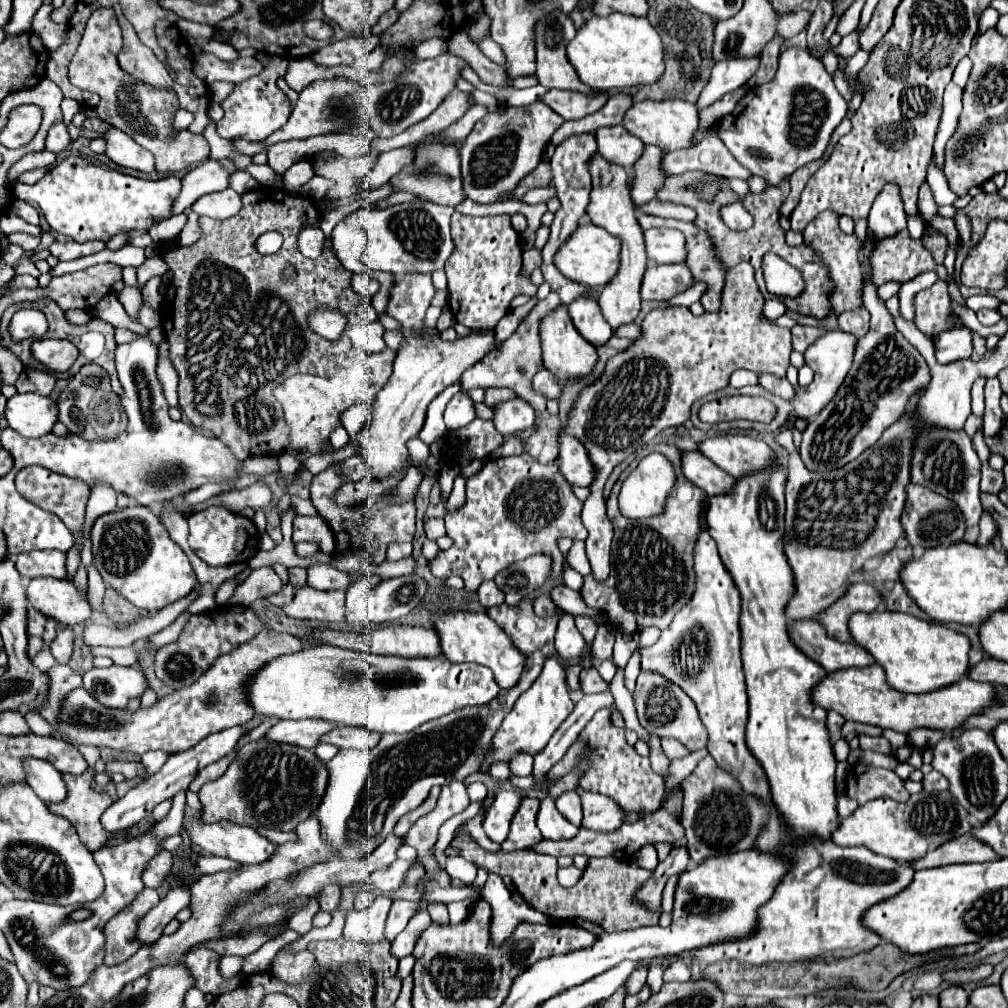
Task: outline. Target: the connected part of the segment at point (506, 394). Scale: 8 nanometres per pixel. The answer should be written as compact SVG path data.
M488 389L484 403L494 409L496 405L500 405L504 401L510 401L510 399L514 399L514 391L508 391L508 389Z

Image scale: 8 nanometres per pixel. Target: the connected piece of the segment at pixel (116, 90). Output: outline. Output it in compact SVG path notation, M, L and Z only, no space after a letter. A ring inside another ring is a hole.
M98 9L90 15L86 23L84 37L76 55L70 61L70 83L78 89L92 91L100 95L100 105L96 107L98 117L114 125L116 129L130 135L138 145L148 149L156 157L156 170L160 173L176 173L180 169L206 161L210 157L210 145L202 135L192 135L190 131L180 131L176 137L170 137L170 123L176 111L176 93L174 91L156 91L144 83L132 83L124 71L120 71L117 55L123 46L122 31L116 13L112 9Z

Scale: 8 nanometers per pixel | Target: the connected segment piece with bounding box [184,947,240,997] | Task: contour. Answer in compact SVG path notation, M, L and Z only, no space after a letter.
M206 947L194 949L184 957L184 963L188 963L188 969L194 973L196 987L212 997L230 993L240 987L240 973L230 979L220 975L220 969L218 969L220 955L214 953L212 949L206 949Z

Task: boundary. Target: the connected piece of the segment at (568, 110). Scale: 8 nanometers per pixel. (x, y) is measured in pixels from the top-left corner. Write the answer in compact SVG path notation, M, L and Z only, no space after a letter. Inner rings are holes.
M550 89L540 97L542 103L552 107L558 115L564 119L582 119L586 115L596 113L608 99L608 93L600 91L596 95L580 95L578 91L560 91L560 89Z

